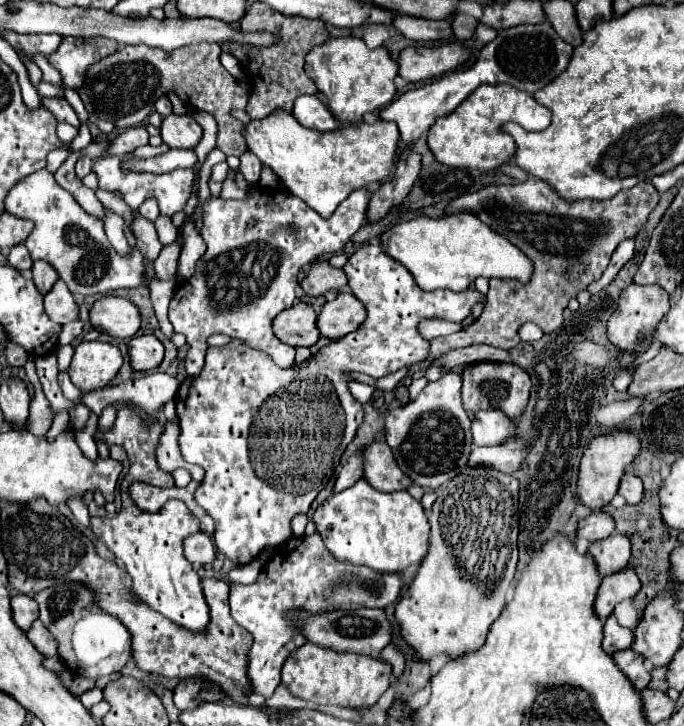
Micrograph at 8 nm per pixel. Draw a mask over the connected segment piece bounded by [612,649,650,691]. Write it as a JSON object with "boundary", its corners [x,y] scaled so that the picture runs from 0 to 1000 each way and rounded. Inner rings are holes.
{"boundary":[[[912,894],[912,897],[901,897],[895,902],[898,913],[904,916],[904,921],[921,935],[921,941],[927,944],[930,952],[939,952],[947,938],[950,938],[950,927],[942,916],[942,908],[936,902],[930,902],[924,894]]]}

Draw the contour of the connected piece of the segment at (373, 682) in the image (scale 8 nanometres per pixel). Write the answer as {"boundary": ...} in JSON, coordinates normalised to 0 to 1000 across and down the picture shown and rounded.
{"boundary":[[[444,886],[427,897],[412,919],[412,941],[430,960],[456,966],[462,971],[494,971],[532,977],[550,968],[550,963],[570,946],[570,916],[535,902],[494,899],[459,886]]]}

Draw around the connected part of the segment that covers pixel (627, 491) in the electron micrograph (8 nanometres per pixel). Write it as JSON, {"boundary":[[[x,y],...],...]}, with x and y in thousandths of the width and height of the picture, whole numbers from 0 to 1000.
{"boundary":[[[912,652],[904,679],[915,687],[915,693],[927,696],[927,693],[933,693],[939,687],[939,663],[924,652]]]}

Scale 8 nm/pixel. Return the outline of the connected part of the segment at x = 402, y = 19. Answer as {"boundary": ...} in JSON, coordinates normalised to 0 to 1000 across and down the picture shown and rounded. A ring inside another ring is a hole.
{"boundary":[[[582,21],[573,32],[594,54],[623,59],[623,56],[643,56],[643,54],[661,54],[664,43],[658,29],[629,29],[617,23],[599,23],[599,21]]]}

